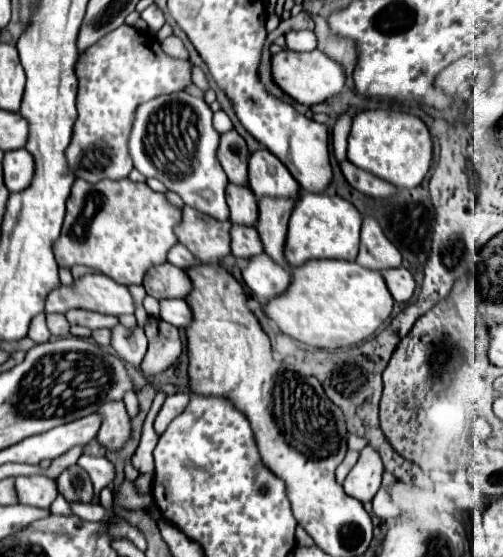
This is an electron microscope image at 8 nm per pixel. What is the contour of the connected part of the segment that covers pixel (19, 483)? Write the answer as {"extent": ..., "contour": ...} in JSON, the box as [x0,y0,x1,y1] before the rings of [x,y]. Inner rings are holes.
{"extent":[16,475,56,507],"contour":[[[32,475],[32,477],[16,477],[16,491],[20,503],[34,505],[34,507],[50,507],[50,503],[56,499],[56,481]]]}

